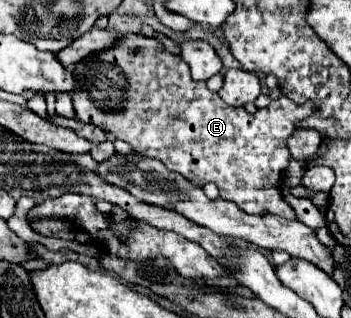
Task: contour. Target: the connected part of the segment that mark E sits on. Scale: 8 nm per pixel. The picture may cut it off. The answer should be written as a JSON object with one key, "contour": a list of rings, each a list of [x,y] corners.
{"contour":[[[126,33],[116,39],[112,47],[84,57],[72,67],[72,75],[76,83],[72,103],[80,121],[110,131],[116,139],[130,143],[136,153],[162,161],[170,171],[184,175],[196,187],[204,187],[206,183],[218,185],[220,195],[246,213],[272,213],[284,219],[296,217],[294,209],[282,199],[280,183],[284,169],[292,161],[286,141],[296,131],[296,123],[318,113],[318,107],[312,101],[296,105],[286,95],[280,95],[270,103],[270,107],[258,109],[250,115],[244,107],[226,105],[218,93],[210,93],[204,81],[194,81],[190,77],[190,67],[180,55],[168,53],[162,43],[140,33]]]}

